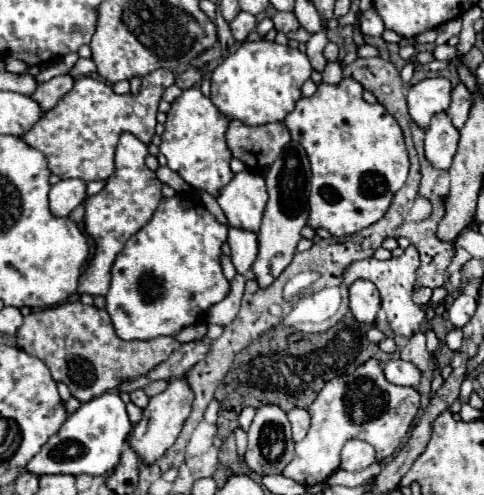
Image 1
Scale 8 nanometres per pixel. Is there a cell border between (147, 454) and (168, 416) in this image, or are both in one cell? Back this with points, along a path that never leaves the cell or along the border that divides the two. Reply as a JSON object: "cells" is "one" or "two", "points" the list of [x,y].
{"cells":"one","points":[[154,435]]}

